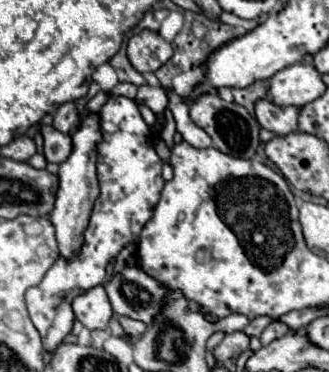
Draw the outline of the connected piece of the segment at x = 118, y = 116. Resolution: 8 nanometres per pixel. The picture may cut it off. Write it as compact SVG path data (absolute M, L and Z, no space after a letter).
M110 97L100 109L102 143L98 145L98 181L100 197L94 203L90 223L84 231L84 243L70 259L58 257L44 279L26 291L26 307L38 329L44 349L54 351L70 333L74 313L70 297L88 291L106 279L106 265L130 243L136 243L142 227L150 221L164 187L162 161L154 151L152 131L144 123L138 105L128 97Z

